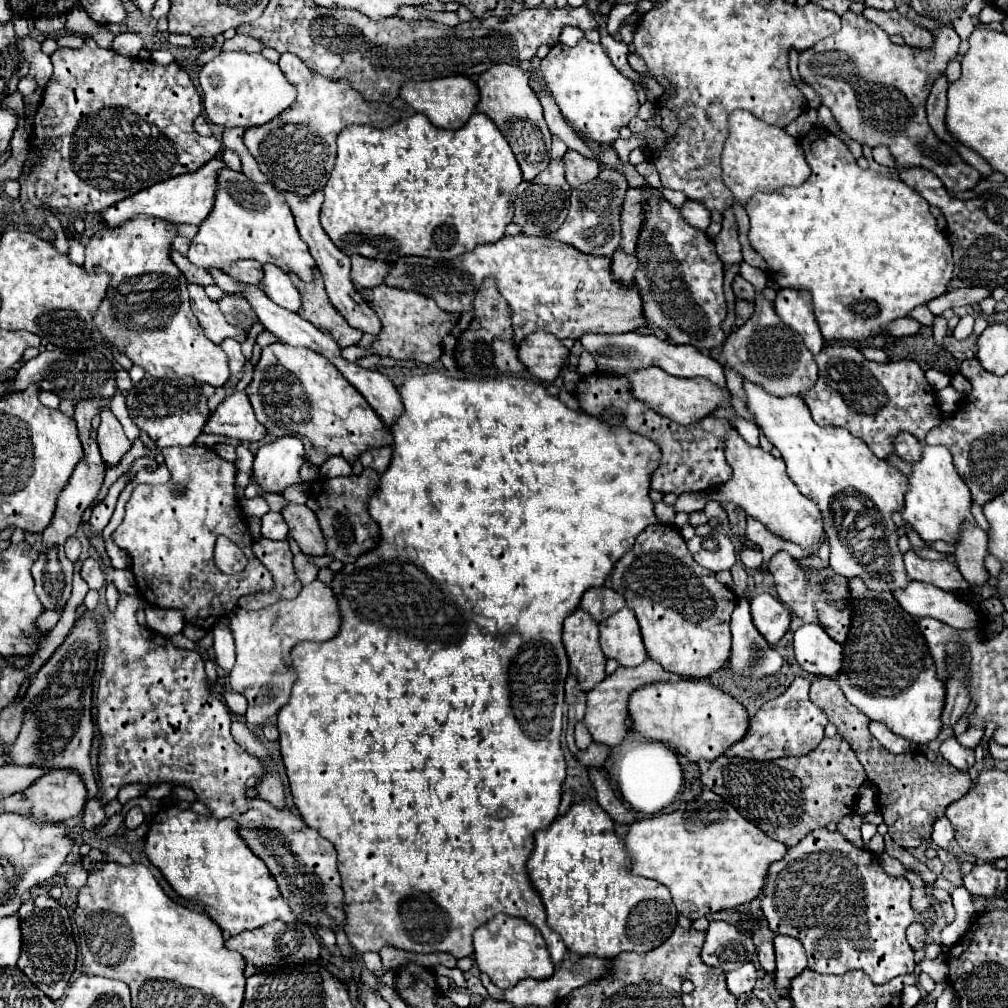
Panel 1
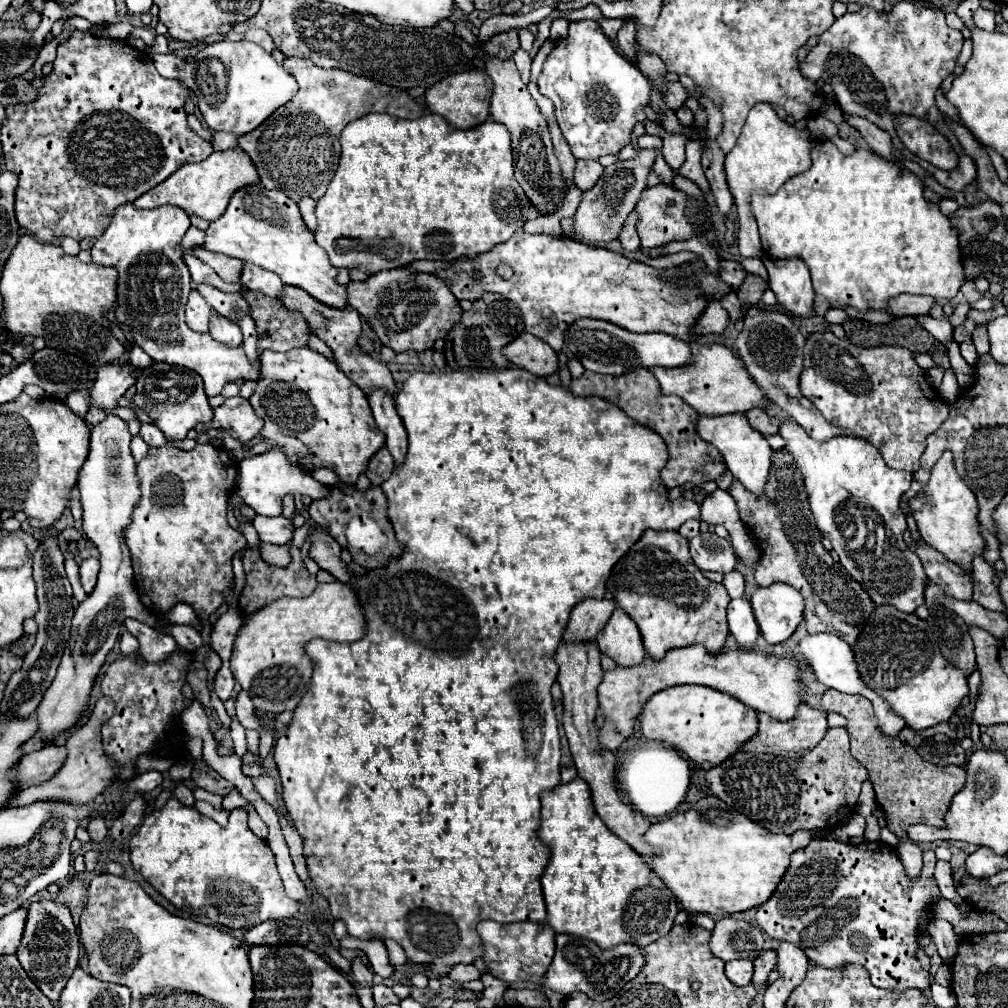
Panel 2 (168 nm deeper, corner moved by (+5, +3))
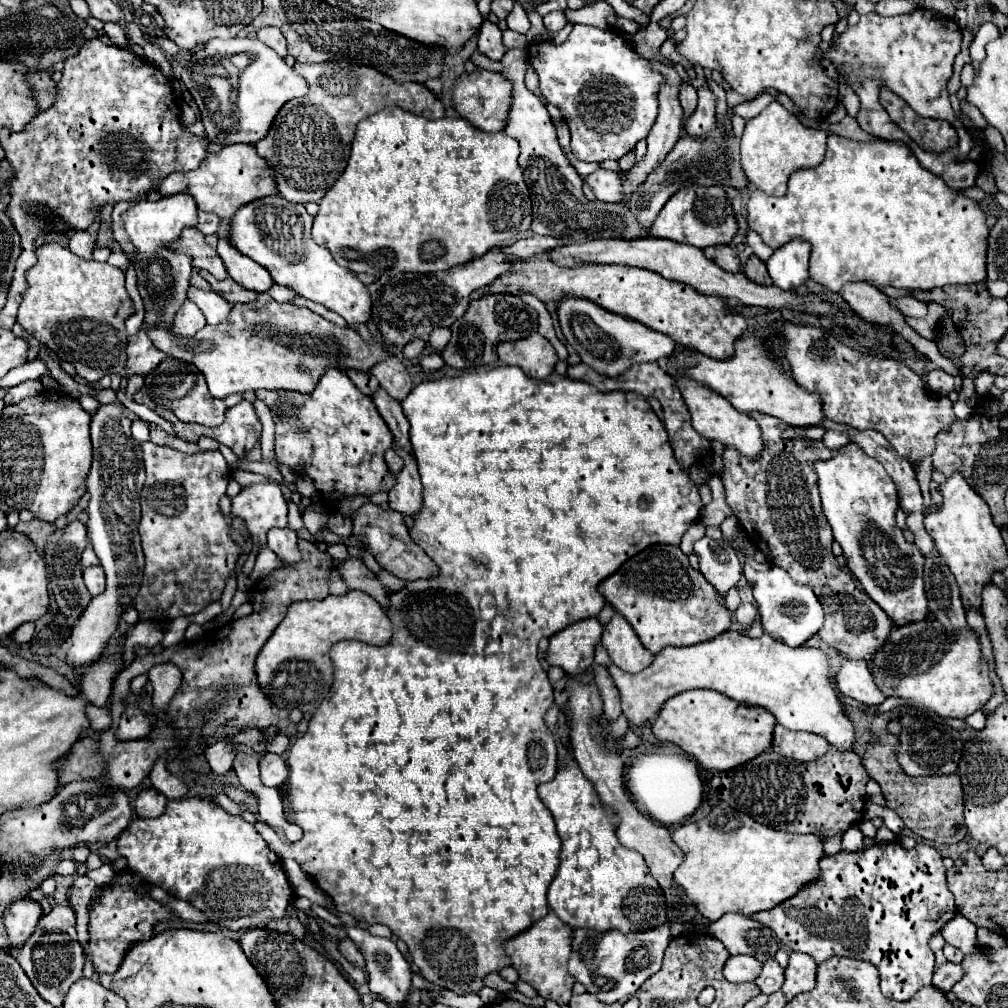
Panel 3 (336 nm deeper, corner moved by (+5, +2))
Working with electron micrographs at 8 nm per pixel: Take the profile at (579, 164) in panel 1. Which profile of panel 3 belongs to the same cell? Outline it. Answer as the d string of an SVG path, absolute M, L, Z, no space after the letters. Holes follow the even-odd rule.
M598 168L596 172L588 174L584 178L584 182L592 188L592 192L598 200L604 200L604 202L618 202L620 200L622 184L620 184L620 174L618 172Z

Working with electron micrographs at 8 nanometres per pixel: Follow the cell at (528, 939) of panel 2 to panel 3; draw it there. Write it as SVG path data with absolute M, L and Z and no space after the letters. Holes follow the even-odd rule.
M548 912L542 920L534 922L534 926L526 928L518 936L504 942L506 956L512 960L512 966L516 968L520 980L534 986L542 998L552 998L560 1006L570 1002L572 984L574 984L574 978L566 970L570 956L570 938L572 938L572 928L566 926L560 918L556 918L554 912Z

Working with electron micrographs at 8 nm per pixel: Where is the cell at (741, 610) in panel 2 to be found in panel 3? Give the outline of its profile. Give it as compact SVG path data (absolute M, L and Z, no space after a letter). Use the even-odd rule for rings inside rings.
M742 602L742 604L738 606L738 610L734 612L738 624L742 624L744 628L750 628L750 626L754 624L756 614L758 614L758 608L756 608L752 602Z

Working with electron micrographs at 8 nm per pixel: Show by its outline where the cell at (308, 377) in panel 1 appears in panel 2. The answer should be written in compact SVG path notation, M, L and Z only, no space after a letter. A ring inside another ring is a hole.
M308 347L288 353L264 351L260 355L260 363L264 379L258 381L258 387L252 395L252 407L256 415L264 419L264 427L260 433L262 439L270 441L272 447L284 449L284 453L303 471L312 472L324 467L334 471L342 483L354 485L358 475L366 471L370 457L386 443L386 435L374 423L364 391L360 391L360 387L352 383L334 361Z

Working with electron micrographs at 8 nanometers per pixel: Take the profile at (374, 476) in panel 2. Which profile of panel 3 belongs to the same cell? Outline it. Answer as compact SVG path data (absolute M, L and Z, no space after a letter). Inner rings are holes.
M390 448L390 450L386 450L386 456L384 456L384 460L386 460L386 466L388 466L388 470L396 476L398 472L400 472L400 468L402 468L402 460L400 460L400 456Z

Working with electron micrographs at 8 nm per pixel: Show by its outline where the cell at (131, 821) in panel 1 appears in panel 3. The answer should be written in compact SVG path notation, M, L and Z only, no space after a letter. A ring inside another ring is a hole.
M146 788L138 794L136 802L134 802L134 812L138 818L156 818L164 812L168 798L160 792L156 792L156 788Z

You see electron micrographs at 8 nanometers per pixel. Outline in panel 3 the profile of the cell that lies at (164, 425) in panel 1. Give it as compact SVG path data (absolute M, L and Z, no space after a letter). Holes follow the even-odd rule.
M164 358L150 374L144 376L142 392L152 396L154 404L158 404L160 408L172 410L176 414L176 418L182 422L196 422L202 426L218 426L224 420L224 412L226 412L224 402L210 396L202 372L188 362L182 362L176 358Z

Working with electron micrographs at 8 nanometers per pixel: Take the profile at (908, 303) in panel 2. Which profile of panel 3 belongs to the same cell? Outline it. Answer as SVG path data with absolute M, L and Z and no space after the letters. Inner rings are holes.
M856 282L856 284L846 284L840 290L840 296L850 304L850 308L864 320L890 326L894 332L910 338L912 330L904 322L904 314L890 304L890 298L882 294L878 288L866 284L866 282Z

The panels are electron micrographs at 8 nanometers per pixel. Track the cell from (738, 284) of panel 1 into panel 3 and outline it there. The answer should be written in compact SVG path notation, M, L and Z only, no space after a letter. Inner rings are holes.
M730 244L704 248L704 254L706 254L706 258L710 258L712 262L716 262L726 272L732 272L732 274L740 272L740 260L736 256L736 250Z

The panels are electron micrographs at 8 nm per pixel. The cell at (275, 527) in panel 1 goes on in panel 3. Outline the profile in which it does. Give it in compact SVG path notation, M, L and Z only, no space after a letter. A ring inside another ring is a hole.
M288 526L268 530L268 548L274 550L286 566L300 560L300 550L296 546L296 532Z

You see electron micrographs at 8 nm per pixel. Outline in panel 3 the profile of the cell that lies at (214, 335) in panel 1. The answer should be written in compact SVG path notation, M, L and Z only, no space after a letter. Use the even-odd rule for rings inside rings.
M186 300L184 306L178 310L178 314L174 318L172 330L176 334L182 334L182 336L188 336L190 338L198 330L202 330L204 326L206 326L206 318L200 312L200 308L196 308L196 304L192 304L192 300Z

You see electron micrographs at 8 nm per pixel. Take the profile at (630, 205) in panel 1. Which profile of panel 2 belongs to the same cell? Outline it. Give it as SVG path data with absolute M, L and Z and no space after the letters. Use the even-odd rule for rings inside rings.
M658 185L658 187L646 187L642 191L640 201L636 203L636 211L640 211L640 227L638 235L642 241L642 247L662 247L670 241L686 241L698 235L698 229L704 229L704 207L698 207L698 201L684 191L676 189L674 185Z

